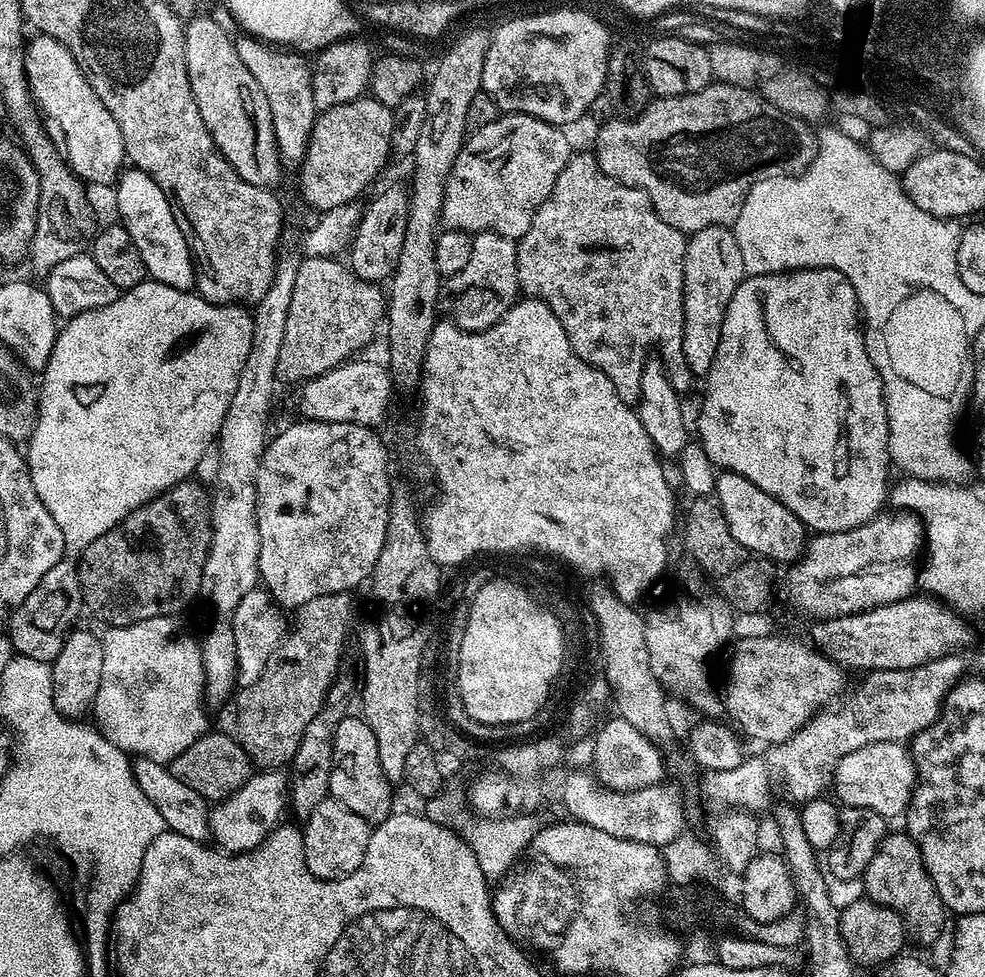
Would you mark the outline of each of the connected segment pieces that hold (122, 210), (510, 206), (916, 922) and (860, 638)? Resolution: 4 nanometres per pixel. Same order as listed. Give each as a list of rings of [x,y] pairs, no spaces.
[[[128,166],[121,171],[114,191],[119,223],[130,234],[134,246],[138,246],[145,273],[166,286],[174,286],[174,290],[193,291],[196,287],[196,265],[192,262],[192,251],[162,186],[158,186],[158,182],[154,182],[154,178],[150,178],[150,174],[141,168]]]
[[[521,112],[497,115],[494,122],[475,129],[452,163],[441,221],[460,232],[497,232],[519,241],[530,230],[538,206],[550,198],[558,174],[574,155],[564,132],[559,124],[535,120]]]
[[[889,831],[878,846],[878,854],[870,858],[870,866],[866,866],[862,877],[863,895],[875,904],[894,910],[902,918],[904,931],[911,939],[913,936],[920,944],[932,944],[944,928],[946,909],[942,898],[938,898],[938,890],[922,862],[918,846],[907,831],[899,831]]]
[[[913,594],[906,600],[890,602],[865,612],[855,612],[845,616],[829,616],[815,621],[812,628],[811,643],[819,651],[828,656],[834,663],[845,670],[867,674],[881,672],[882,670],[906,670],[914,666],[922,666],[928,660],[937,660],[949,654],[961,651],[960,647],[968,640],[968,628],[959,611],[945,606],[935,598],[924,594]]]

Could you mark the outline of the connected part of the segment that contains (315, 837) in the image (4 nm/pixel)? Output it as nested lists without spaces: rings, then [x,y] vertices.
[[[331,798],[318,802],[314,814],[303,821],[304,857],[310,874],[319,880],[341,880],[343,876],[354,874],[366,858],[368,843],[372,837],[372,828],[354,810],[346,810],[342,802]]]

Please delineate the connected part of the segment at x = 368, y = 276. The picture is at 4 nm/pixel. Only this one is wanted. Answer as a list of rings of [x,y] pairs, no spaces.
[[[388,188],[373,198],[368,209],[363,209],[347,249],[347,263],[360,280],[384,282],[396,270],[398,254],[402,254],[402,238],[406,234],[410,196],[400,188]]]

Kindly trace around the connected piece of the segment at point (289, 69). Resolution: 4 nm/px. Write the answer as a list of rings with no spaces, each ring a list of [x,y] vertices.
[[[240,34],[235,37],[238,58],[246,65],[246,70],[258,78],[266,102],[270,102],[270,118],[274,126],[274,138],[280,151],[280,159],[285,165],[303,165],[308,154],[308,137],[316,125],[318,109],[312,89],[312,69],[307,55],[295,50],[281,50],[253,35]]]

